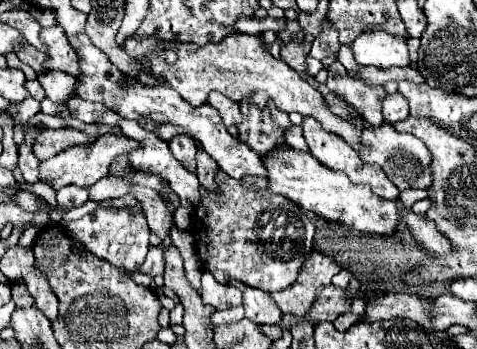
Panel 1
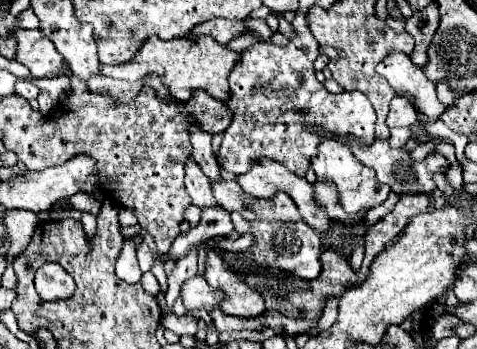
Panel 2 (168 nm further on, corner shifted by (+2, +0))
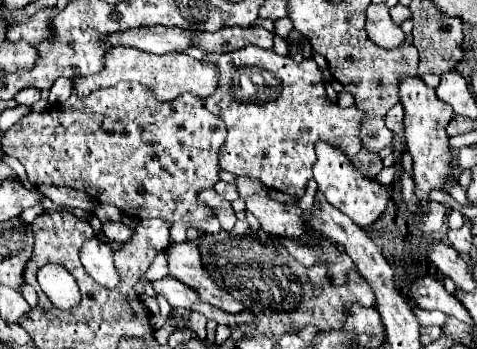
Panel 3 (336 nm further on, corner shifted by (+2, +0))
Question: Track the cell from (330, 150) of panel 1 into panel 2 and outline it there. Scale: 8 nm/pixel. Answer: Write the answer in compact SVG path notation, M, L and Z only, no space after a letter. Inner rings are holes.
M324 139L318 145L318 153L316 153L316 157L310 159L310 163L312 163L312 169L318 177L318 181L330 181L336 185L336 191L340 193L338 195L340 207L348 215L358 215L362 209L372 209L372 207L382 205L390 193L390 187L378 183L376 175L366 165L362 165L352 155L352 151L348 151L348 147L344 147L344 143L336 141L336 139Z

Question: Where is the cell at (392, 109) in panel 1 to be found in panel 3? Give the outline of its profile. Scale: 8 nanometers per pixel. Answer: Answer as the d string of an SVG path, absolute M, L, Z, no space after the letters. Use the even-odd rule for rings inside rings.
M398 103L394 105L388 115L386 115L386 127L394 133L402 133L404 131L404 123L402 123L402 117L404 117L404 107Z

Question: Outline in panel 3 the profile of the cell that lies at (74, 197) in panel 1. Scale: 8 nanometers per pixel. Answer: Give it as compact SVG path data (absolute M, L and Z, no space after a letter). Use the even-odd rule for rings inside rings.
M92 237L82 245L80 261L86 267L88 275L92 275L92 279L96 279L100 285L116 287L116 283L120 281L114 271L112 249L106 243L102 243L98 237Z

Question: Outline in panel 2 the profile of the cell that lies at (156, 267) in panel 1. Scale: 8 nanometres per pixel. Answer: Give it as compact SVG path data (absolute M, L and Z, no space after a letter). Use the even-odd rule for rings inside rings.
M204 207L202 209L202 219L196 227L192 227L188 233L182 233L176 243L172 243L170 249L170 261L176 261L188 253L192 245L206 243L208 239L216 235L228 235L234 229L230 221L230 213L224 211L222 207Z

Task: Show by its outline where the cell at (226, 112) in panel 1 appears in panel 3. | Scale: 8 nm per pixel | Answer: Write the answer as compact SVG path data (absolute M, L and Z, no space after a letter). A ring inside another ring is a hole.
M122 81L122 83L112 85L112 87L96 89L88 97L80 97L76 91L72 91L72 95L64 103L52 105L52 107L48 107L42 113L28 113L26 117L22 117L16 125L12 125L4 133L4 137L2 137L2 149L4 149L6 155L14 155L24 165L26 175L28 175L28 181L32 185L74 187L78 191L88 193L98 203L112 203L112 205L116 205L124 215L134 215L138 219L162 219L168 225L172 225L172 223L180 223L180 221L194 223L194 221L204 221L204 219L210 219L212 217L212 213L208 211L208 207L204 207L202 203L198 203L198 199L194 195L198 191L202 191L202 189L214 187L214 183L218 181L218 169L220 169L220 165L218 165L218 151L220 151L224 139L226 139L224 121L220 119L220 115L210 113L204 107L204 101L200 97L190 95L190 93L184 93L184 95L172 99L172 101L156 101L156 97L154 97L154 93L152 93L150 87L144 87L144 85L132 83L132 81Z

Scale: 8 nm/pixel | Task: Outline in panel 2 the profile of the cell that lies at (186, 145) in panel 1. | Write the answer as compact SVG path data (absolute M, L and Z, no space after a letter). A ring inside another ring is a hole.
M188 159L186 163L186 189L192 197L192 203L198 207L220 207L216 199L212 199L212 187L208 177L202 173L198 163L194 159Z

